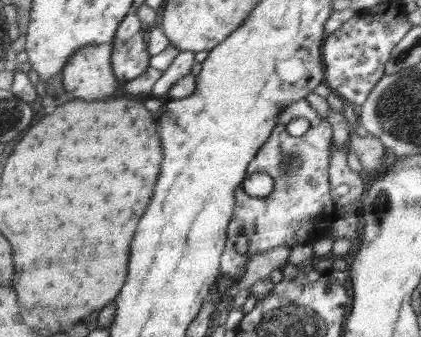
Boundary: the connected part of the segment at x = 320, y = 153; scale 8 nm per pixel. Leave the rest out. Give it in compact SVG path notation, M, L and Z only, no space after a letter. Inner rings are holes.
M306 99L296 101L296 106L287 107L288 110L283 110L284 114L279 114L280 126L275 126L276 130L272 129L268 146L260 150L252 166L247 166L248 175L265 172L274 179L272 194L257 199L246 194L241 186L240 190L235 190L236 214L232 215L232 226L228 226L228 250L223 251L222 260L222 275L235 280L244 276L249 256L264 254L278 246L292 248L299 244L316 243L326 238L332 222L336 220L332 212L336 210L337 204L330 185L332 125L320 118L319 111ZM295 118L306 118L310 122L308 131L300 137L289 135L286 131L286 125ZM240 234L248 239L247 256L236 252L236 239Z

